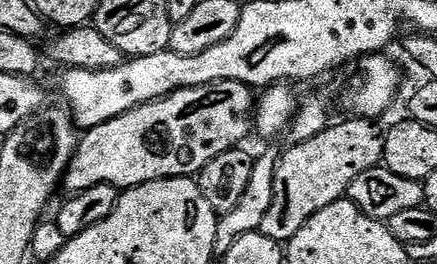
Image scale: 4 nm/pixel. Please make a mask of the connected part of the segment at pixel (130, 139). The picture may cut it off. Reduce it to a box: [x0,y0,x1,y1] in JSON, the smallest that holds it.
[65,81,255,192]

